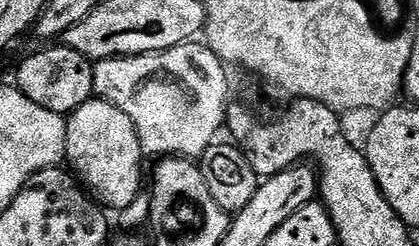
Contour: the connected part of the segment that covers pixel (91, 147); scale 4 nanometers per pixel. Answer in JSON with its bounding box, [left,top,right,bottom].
[66,98,140,209]

